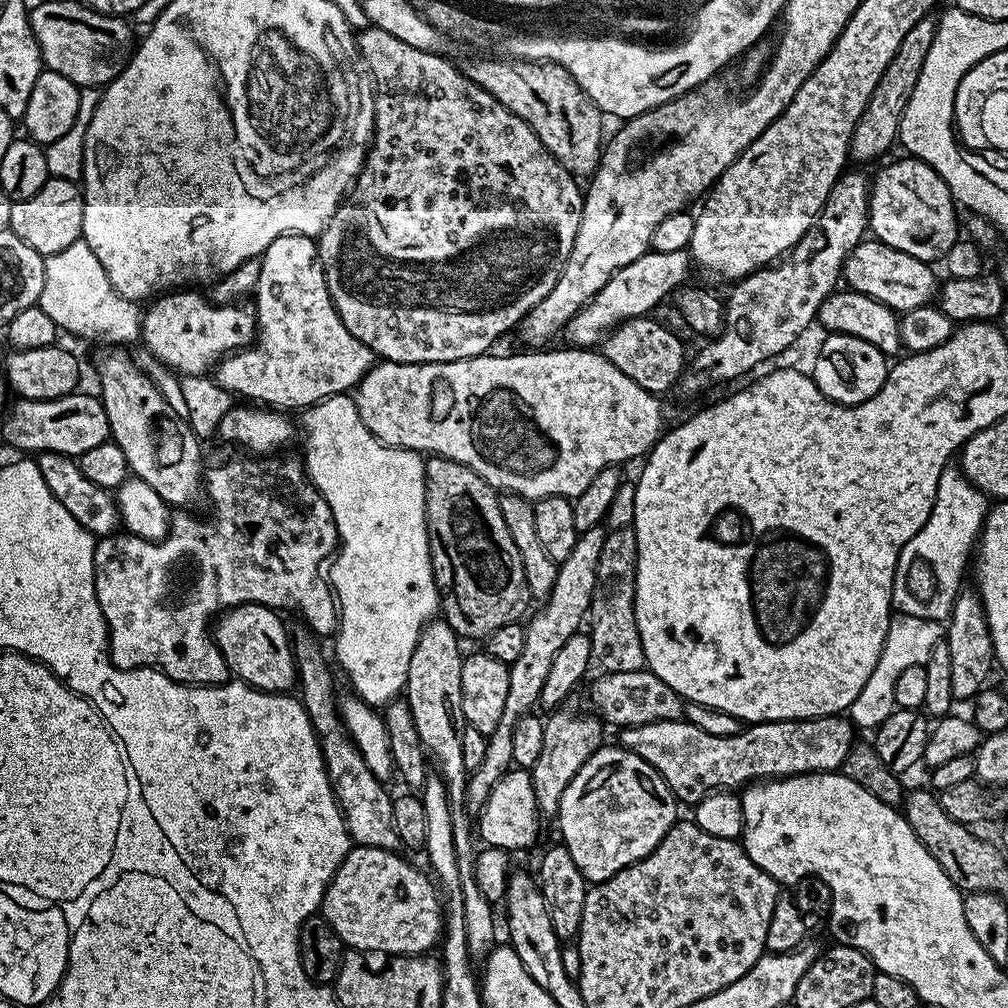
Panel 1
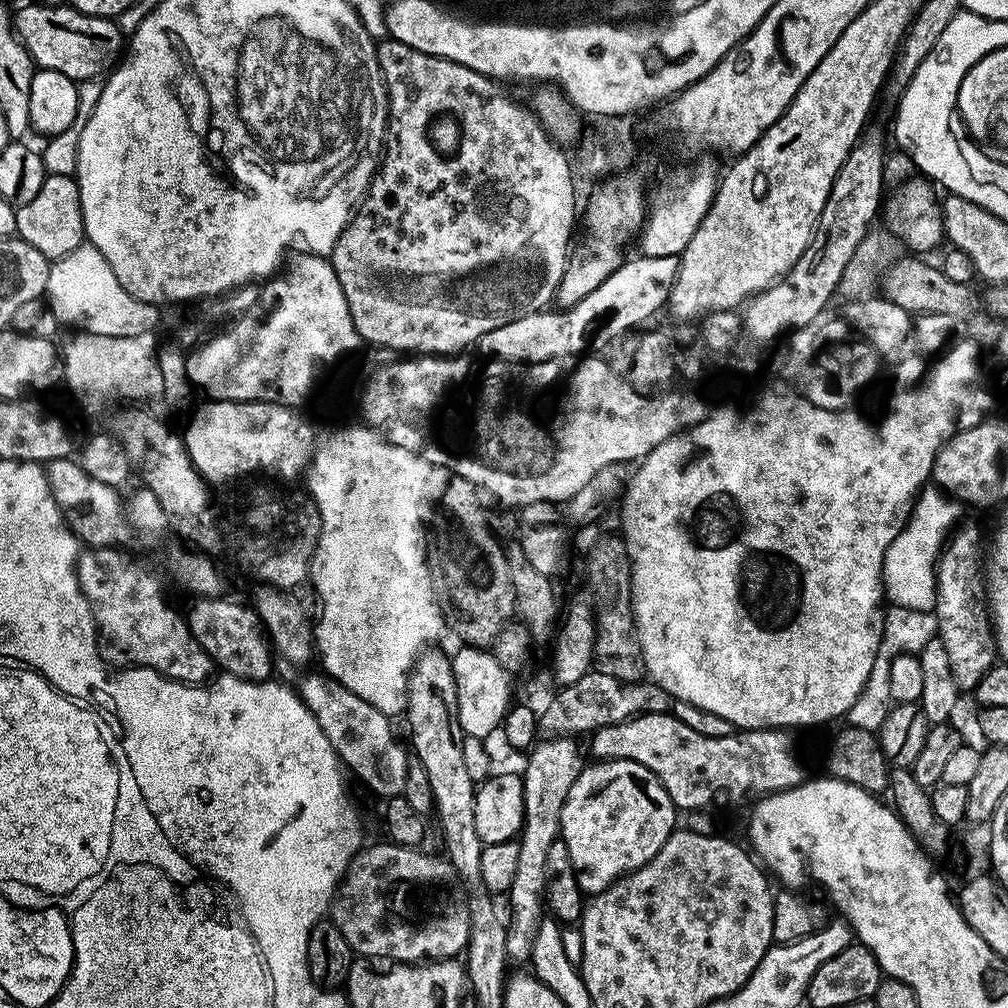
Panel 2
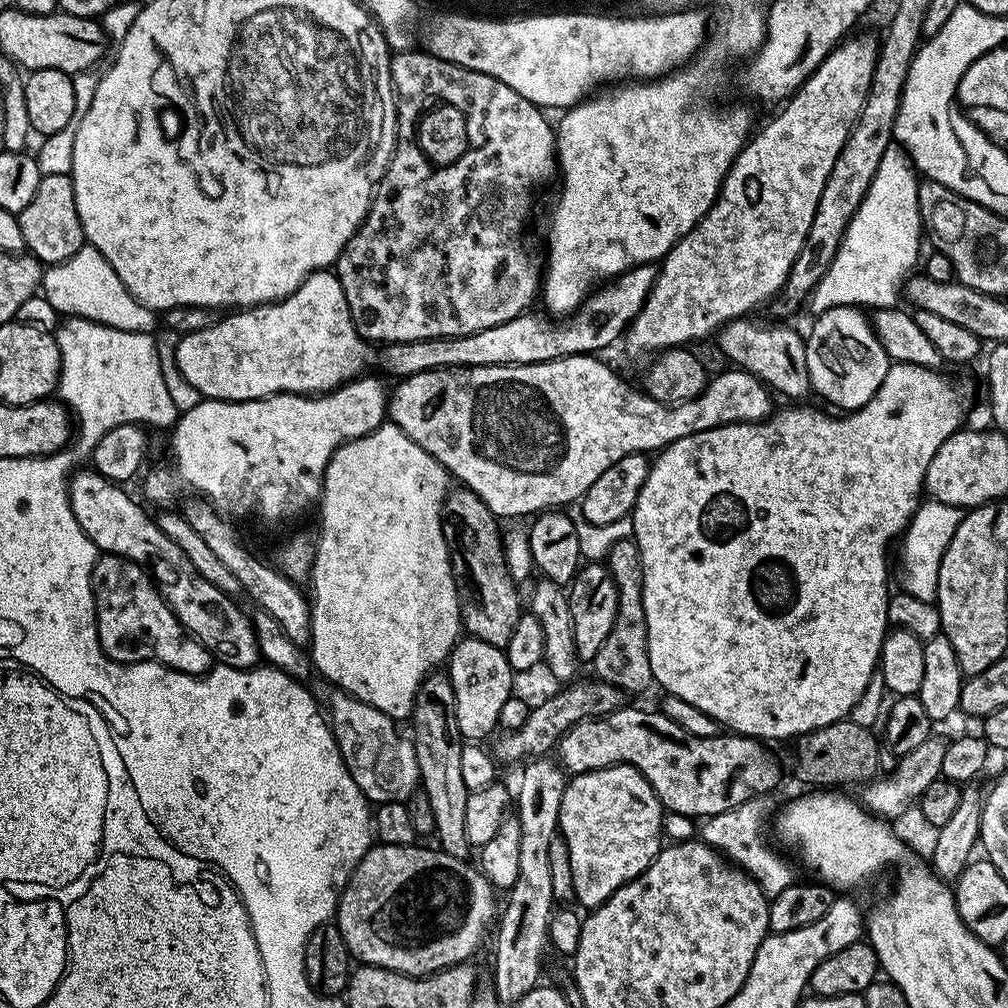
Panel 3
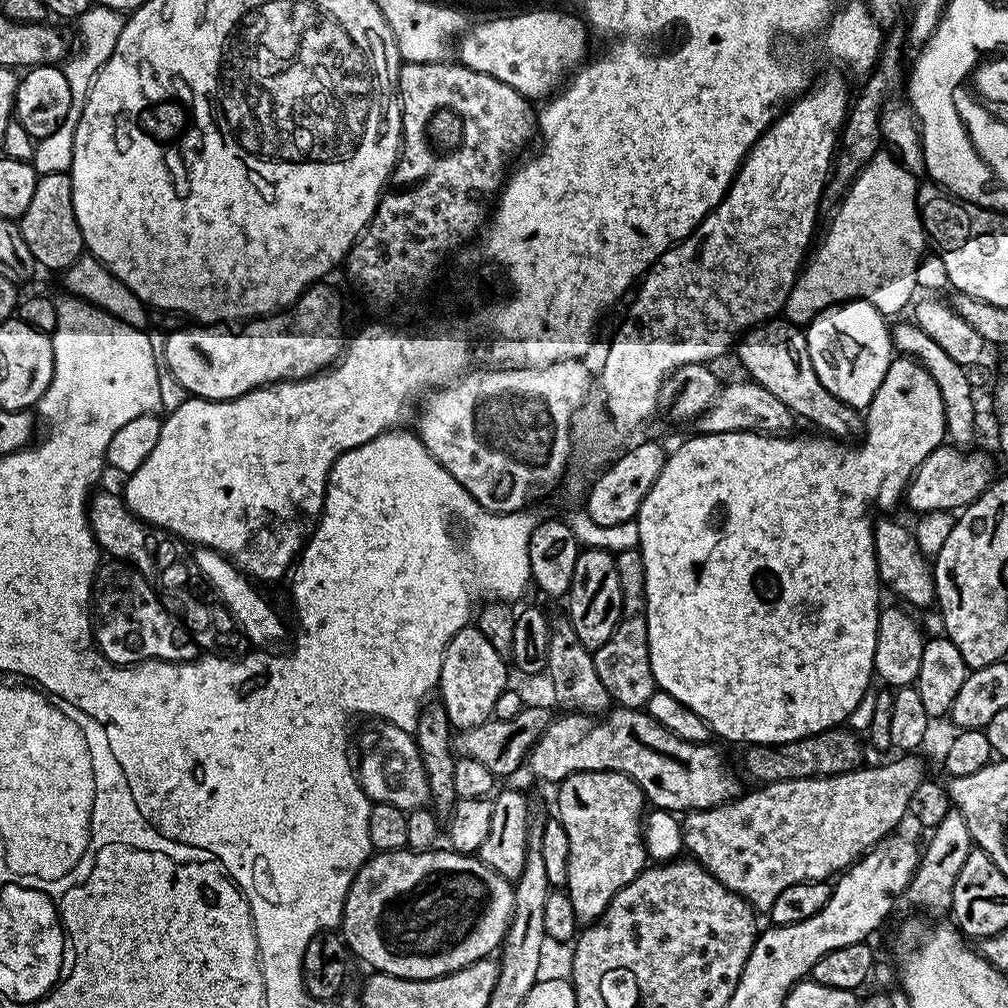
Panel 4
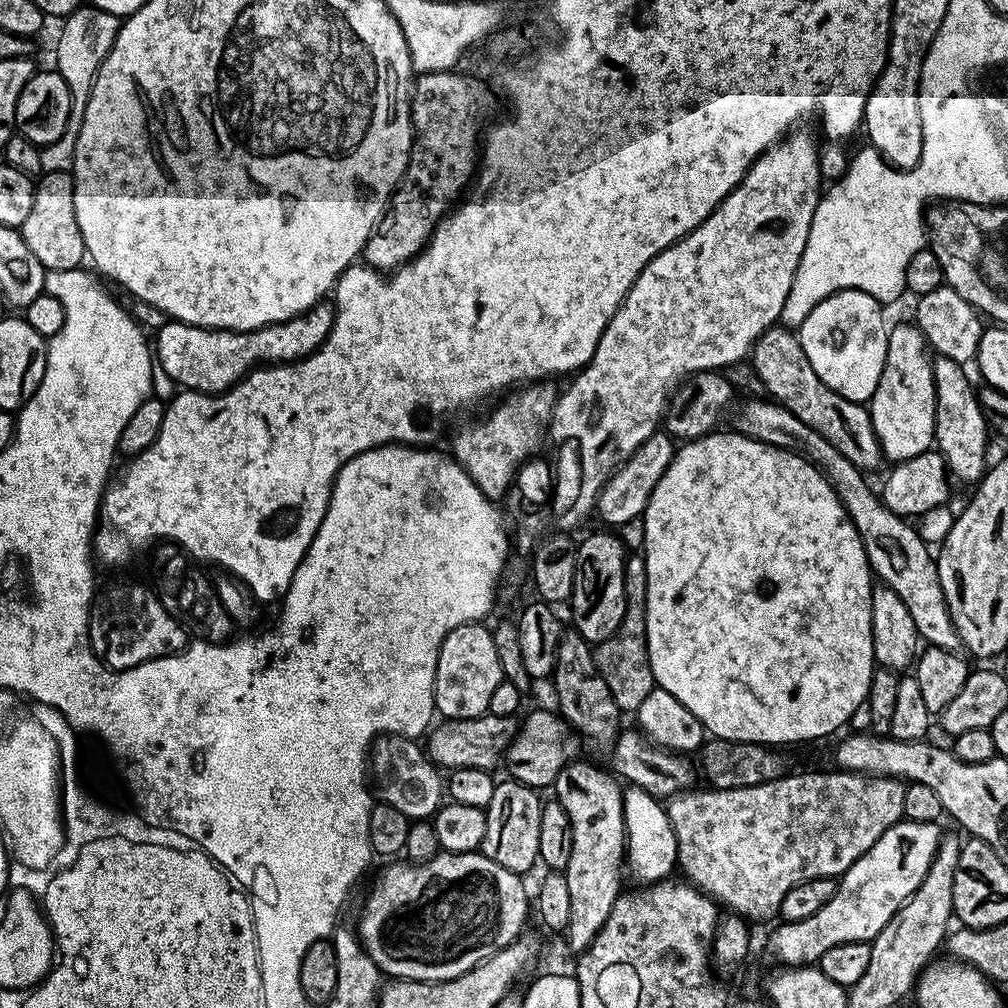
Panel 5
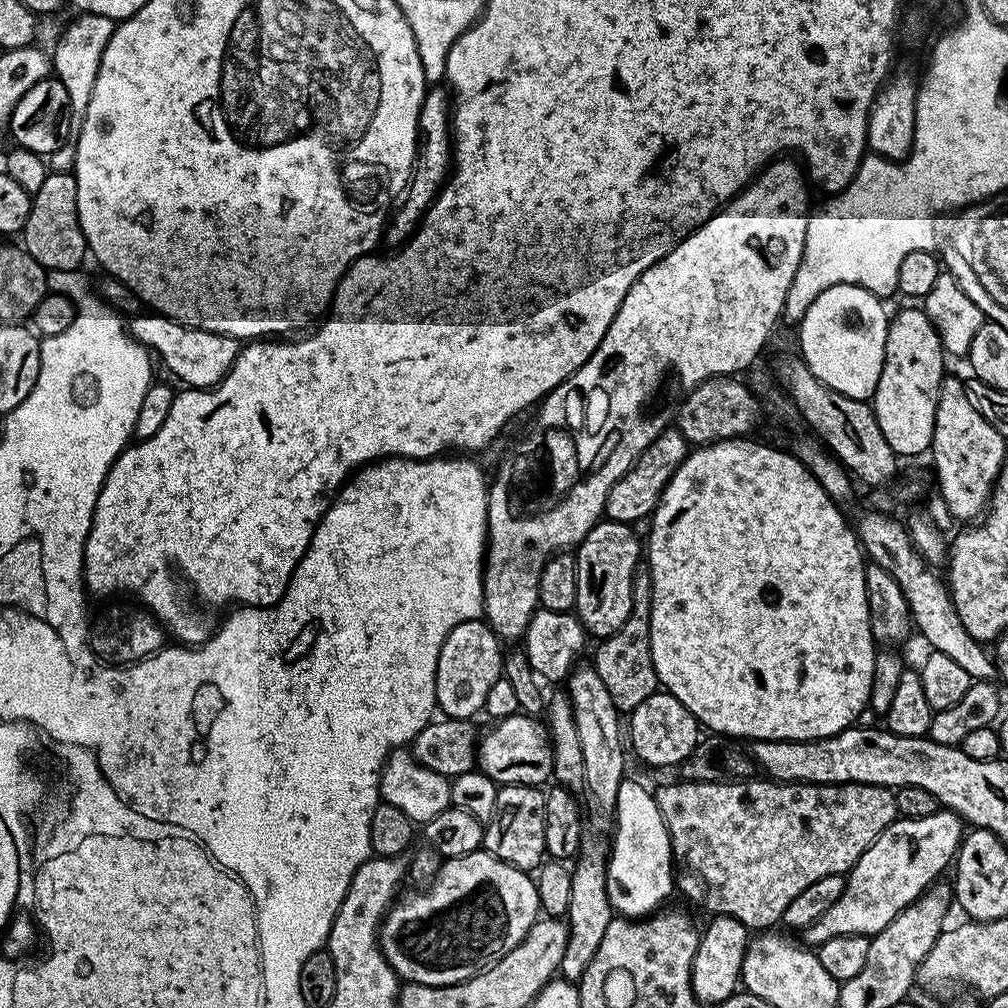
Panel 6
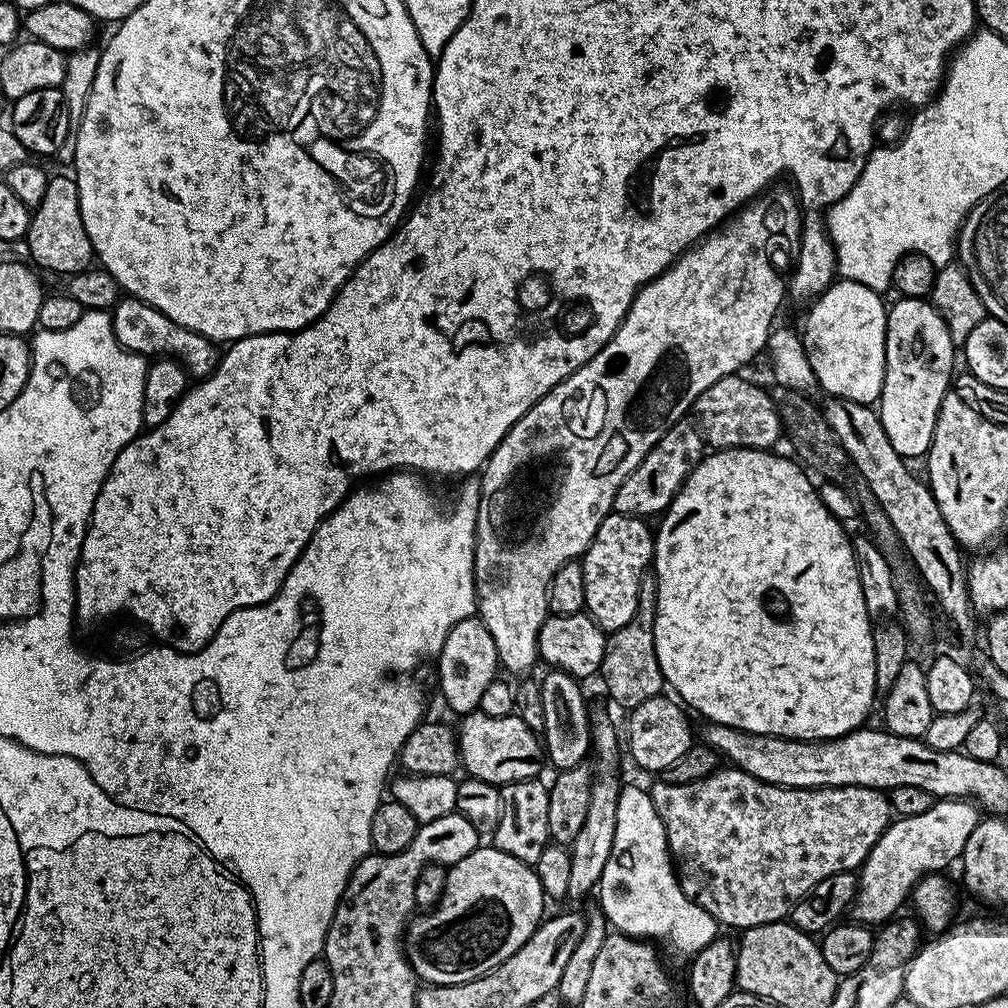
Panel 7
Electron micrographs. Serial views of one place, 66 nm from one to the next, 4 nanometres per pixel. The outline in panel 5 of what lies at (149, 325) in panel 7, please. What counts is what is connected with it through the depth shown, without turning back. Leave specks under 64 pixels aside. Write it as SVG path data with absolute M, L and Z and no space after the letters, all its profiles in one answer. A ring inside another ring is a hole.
M321 302L303 312L301 316L295 316L286 322L271 324L253 332L231 332L225 328L199 328L193 324L170 322L158 329L157 336L160 337L154 340L154 356L158 361L159 371L161 368L174 383L180 384L176 386L181 389L209 394L225 392L257 366L267 366L273 362L286 364L309 356L328 337L335 317L333 305L328 302Z

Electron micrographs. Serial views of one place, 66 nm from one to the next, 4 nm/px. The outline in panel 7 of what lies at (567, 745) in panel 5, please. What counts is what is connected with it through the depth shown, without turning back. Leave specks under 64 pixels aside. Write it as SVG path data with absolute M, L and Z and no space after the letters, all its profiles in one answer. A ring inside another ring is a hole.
M480 711L467 713L463 717L464 720L458 724L458 743L460 745L460 763L463 771L471 779L485 780L497 786L505 784L513 784L519 780L535 780L541 775L540 767L545 767L546 753L541 737L537 733L532 732L526 722L522 722L522 718L518 715L503 716L502 718L490 718Z

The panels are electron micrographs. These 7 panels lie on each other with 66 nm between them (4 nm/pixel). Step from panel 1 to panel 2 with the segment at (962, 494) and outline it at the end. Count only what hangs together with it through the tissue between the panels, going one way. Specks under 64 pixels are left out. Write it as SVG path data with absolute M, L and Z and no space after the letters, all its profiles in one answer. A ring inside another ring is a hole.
M925 491L919 497L912 519L908 527L900 532L898 538L890 546L887 555L884 556L884 591L887 599L898 607L910 607L911 610L932 612L936 607L936 595L938 593L938 565L942 559L942 553L953 535L956 523L960 520L960 515L966 510L965 505L960 500L945 494L943 491Z

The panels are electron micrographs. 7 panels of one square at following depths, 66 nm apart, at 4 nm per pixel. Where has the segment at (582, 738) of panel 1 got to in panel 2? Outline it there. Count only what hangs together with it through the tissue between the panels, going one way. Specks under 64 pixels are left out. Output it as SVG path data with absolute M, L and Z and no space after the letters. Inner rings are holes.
M553 736L544 738L539 741L527 753L528 765L522 771L522 779L524 782L524 825L520 828L518 843L518 867L514 874L514 886L510 886L510 890L506 893L508 900L508 908L512 913L506 916L506 954L508 960L527 961L532 955L532 935L536 932L536 928L542 919L542 913L546 908L546 889L548 887L548 879L546 878L546 853L550 851L550 846L554 846L554 842L560 836L560 815L562 814L562 806L566 802L566 794L570 794L570 786L574 786L574 782L578 778L582 761L580 761L580 748L576 745L577 741L571 736Z

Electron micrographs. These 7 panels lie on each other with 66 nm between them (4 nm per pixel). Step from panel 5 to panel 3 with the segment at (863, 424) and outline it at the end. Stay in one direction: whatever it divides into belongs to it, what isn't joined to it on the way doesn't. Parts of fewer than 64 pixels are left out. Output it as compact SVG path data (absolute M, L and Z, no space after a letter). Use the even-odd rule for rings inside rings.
M741 318L731 320L720 329L718 343L729 362L757 376L773 393L781 392L792 399L789 401L800 402L804 395L812 392L806 366L806 340L794 329L783 328L780 324L772 324L767 328L764 324L755 324L752 318Z

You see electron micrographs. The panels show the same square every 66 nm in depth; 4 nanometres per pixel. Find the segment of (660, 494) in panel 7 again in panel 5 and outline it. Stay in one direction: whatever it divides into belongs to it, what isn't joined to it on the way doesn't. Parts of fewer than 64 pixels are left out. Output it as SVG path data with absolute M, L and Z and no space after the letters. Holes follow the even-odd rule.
M658 430L630 454L625 464L620 465L604 484L600 496L596 500L595 511L608 524L628 524L631 520L639 521L650 502L650 494L654 494L654 486L658 486L658 478L666 474L666 466L676 457L678 444L667 431Z

